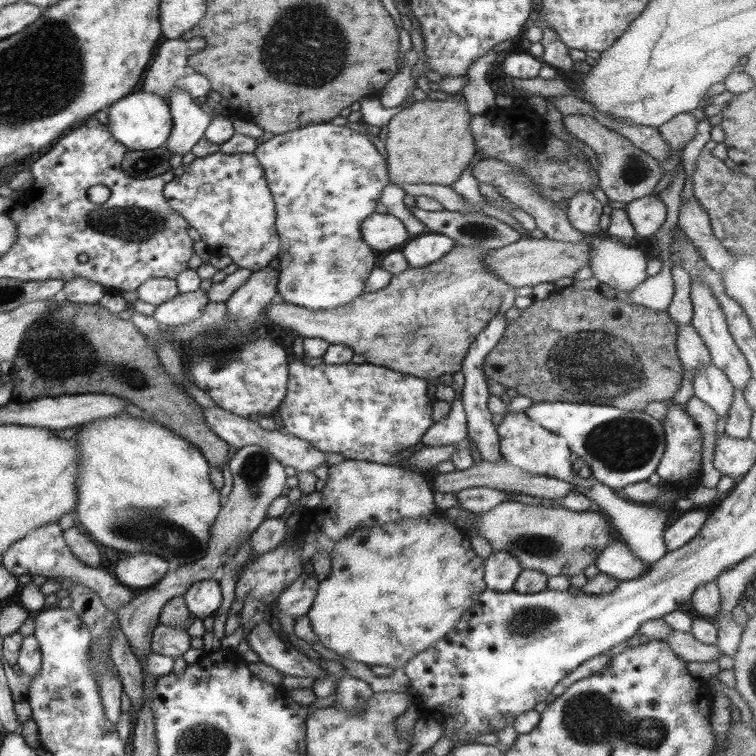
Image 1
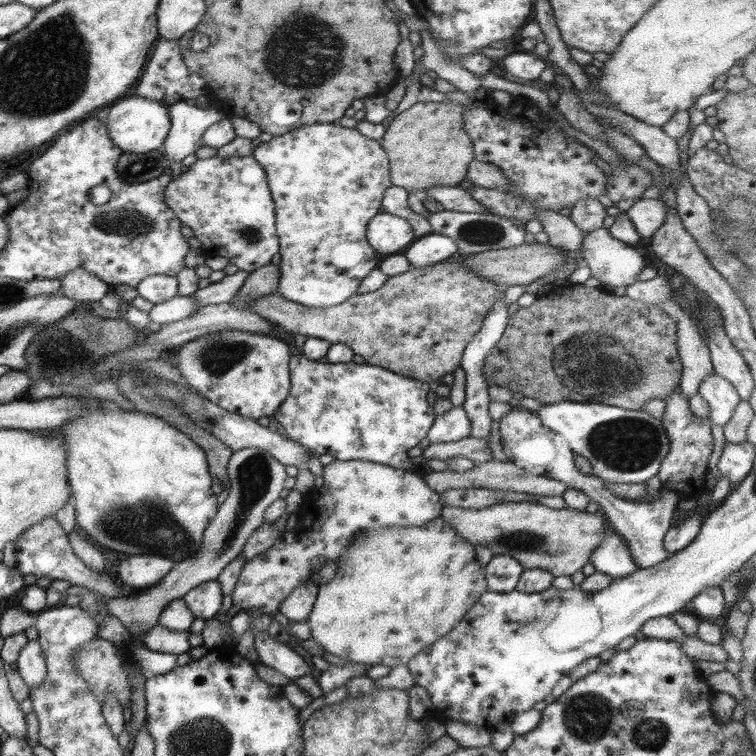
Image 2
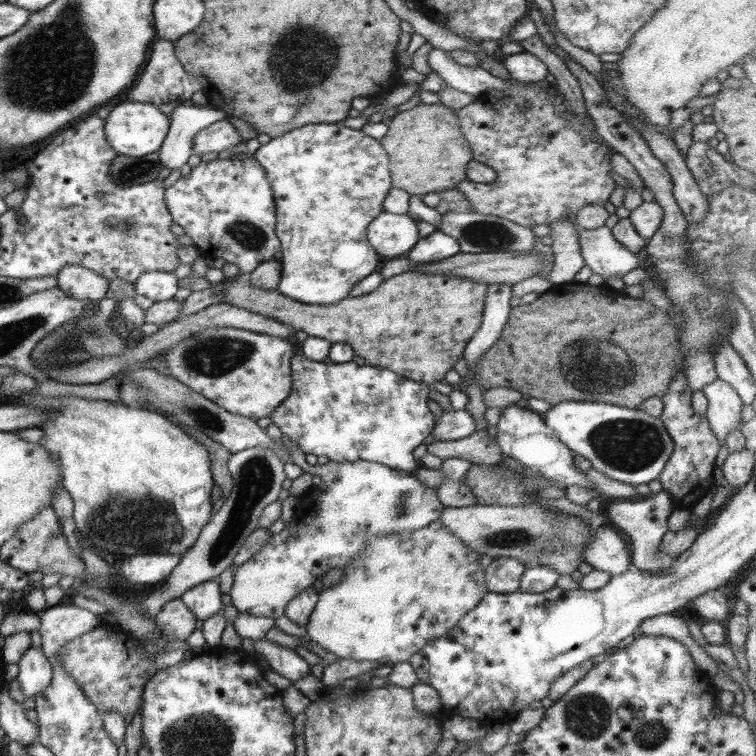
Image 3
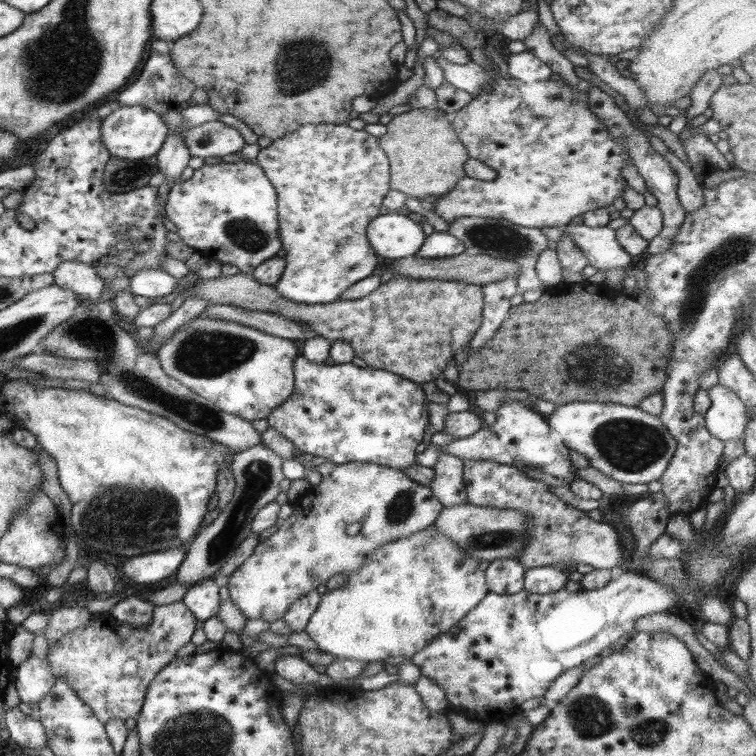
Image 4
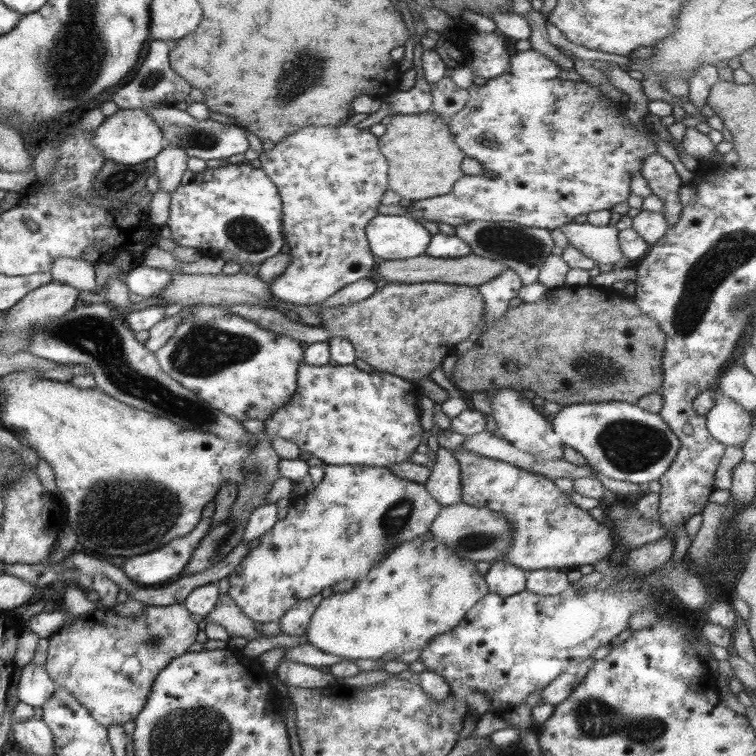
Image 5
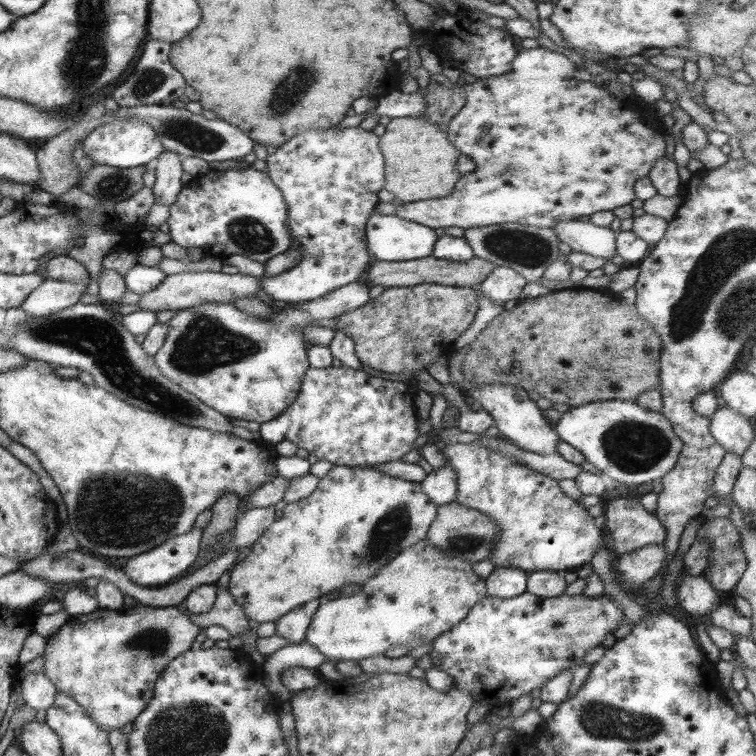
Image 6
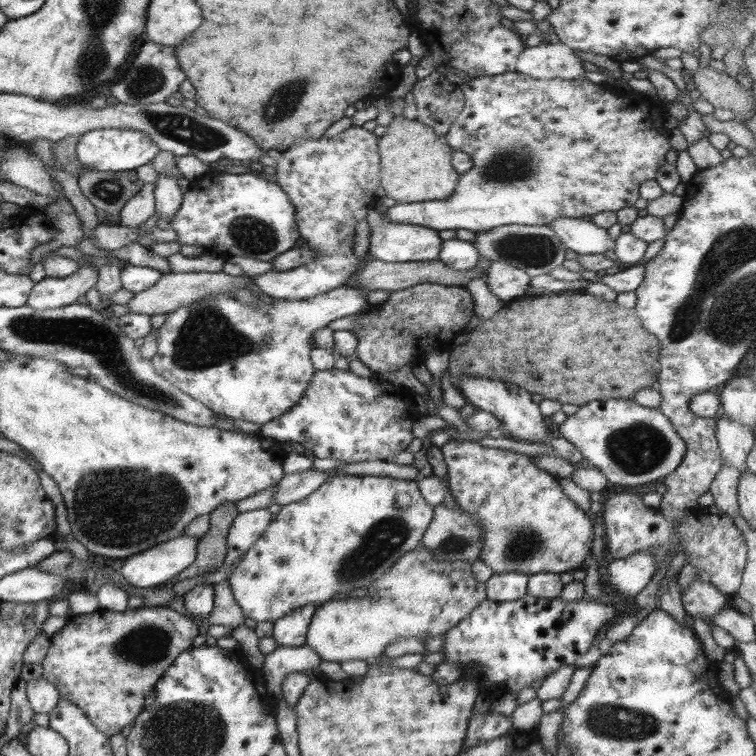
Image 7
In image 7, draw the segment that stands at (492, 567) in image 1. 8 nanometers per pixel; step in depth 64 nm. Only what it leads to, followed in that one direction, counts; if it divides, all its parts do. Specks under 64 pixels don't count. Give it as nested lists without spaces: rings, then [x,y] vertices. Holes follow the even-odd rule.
[[[518,572],[491,573],[484,582],[486,598],[493,602],[515,602],[526,594],[528,576]]]

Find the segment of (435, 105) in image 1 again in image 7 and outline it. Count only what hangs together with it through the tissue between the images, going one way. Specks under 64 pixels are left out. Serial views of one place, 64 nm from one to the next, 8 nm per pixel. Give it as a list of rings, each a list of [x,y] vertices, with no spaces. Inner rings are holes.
[[[402,115],[392,118],[387,132],[377,140],[379,154],[379,186],[388,198],[399,204],[443,200],[451,196],[458,173],[451,167],[453,149],[431,127]]]

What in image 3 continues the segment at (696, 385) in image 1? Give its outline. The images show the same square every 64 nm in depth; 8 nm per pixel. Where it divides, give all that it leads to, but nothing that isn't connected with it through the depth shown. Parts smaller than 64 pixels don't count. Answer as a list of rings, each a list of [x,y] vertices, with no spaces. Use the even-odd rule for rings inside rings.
[[[717,377],[705,384],[700,391],[707,401],[702,418],[709,421],[710,429],[718,440],[724,439],[727,432],[741,425],[742,400],[729,384]]]

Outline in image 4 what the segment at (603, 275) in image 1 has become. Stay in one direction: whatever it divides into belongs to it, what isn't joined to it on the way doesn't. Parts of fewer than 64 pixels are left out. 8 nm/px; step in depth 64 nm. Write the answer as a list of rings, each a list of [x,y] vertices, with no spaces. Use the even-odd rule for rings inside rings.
[[[566,225],[563,232],[567,233],[577,248],[583,253],[587,265],[596,271],[606,271],[611,268],[627,271],[631,266],[631,255],[623,250],[616,241],[611,227]]]

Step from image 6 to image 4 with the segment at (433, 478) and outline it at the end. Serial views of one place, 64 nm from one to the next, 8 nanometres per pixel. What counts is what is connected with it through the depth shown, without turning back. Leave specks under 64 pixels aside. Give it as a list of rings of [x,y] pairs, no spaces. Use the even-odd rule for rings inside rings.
[[[440,452],[436,465],[432,468],[434,480],[429,488],[443,507],[466,502],[462,485],[463,461],[455,456]]]

